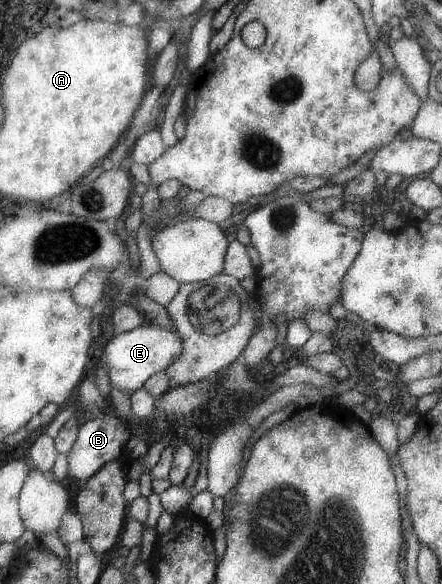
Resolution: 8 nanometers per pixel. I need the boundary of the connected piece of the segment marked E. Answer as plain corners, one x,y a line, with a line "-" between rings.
142,324
129,331
115,334
102,348
99,365
108,368
111,387
132,392
143,386
144,381
165,368
181,353
181,338
172,329
159,325

